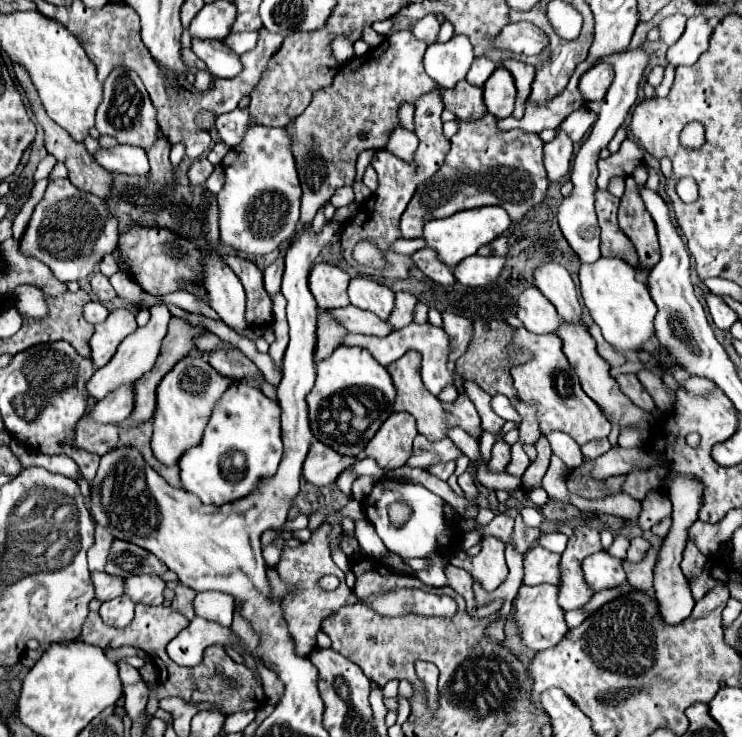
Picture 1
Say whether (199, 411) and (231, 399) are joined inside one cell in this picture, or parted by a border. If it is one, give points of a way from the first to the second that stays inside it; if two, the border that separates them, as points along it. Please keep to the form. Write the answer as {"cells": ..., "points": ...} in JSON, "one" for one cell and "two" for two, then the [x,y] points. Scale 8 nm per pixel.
{"cells":"two","points":[[178,464],[179,459],[187,449],[197,446],[201,442],[203,431],[207,426],[215,403],[232,385],[233,381]]}

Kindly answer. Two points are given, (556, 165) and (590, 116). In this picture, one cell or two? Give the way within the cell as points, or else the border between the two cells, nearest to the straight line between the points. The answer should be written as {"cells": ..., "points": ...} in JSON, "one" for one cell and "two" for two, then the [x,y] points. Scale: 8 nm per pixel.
{"cells":"two","points":[[559,128],[560,130],[565,131],[565,133],[567,133],[567,135],[569,135],[569,137],[574,142]]}

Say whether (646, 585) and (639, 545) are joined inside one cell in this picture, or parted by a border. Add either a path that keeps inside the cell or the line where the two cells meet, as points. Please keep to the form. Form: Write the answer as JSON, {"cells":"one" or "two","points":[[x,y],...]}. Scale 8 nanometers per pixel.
{"cells":"two","points":[[626,560],[630,562],[642,561],[645,558],[645,555],[648,553],[650,546]]}

